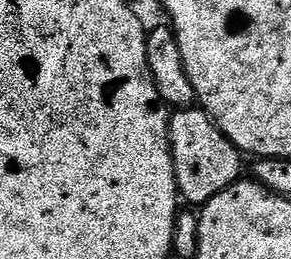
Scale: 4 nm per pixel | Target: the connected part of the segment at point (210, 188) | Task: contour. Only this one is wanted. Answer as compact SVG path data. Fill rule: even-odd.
M196 106L177 109L169 117L169 148L173 154L173 168L180 198L189 203L204 205L223 189L242 178L242 152L219 130L213 118Z

